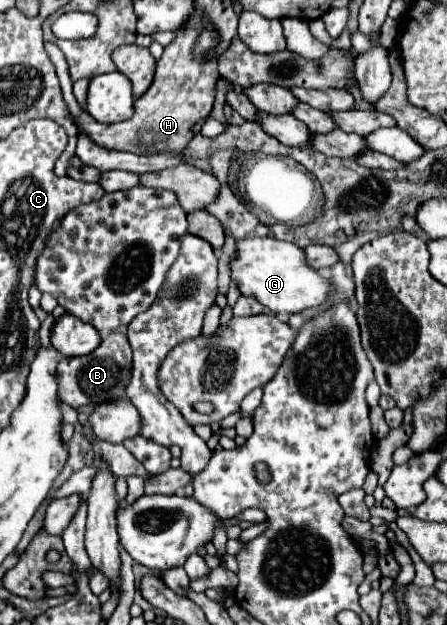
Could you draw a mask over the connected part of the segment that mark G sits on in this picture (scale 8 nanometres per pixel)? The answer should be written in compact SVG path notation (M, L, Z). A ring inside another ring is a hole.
M253 237L237 241L237 251L239 255L231 265L231 279L239 283L243 295L255 295L257 301L275 315L295 315L317 309L333 291L331 281L307 263L305 251L295 243L273 237Z

